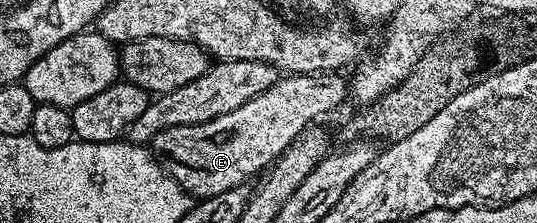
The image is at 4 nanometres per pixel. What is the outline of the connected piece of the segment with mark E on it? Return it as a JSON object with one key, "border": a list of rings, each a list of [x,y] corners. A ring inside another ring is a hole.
{"border":[[[322,72],[319,74],[292,74],[279,77],[272,88],[263,94],[250,98],[246,104],[240,104],[232,112],[224,112],[224,116],[216,116],[216,120],[208,120],[204,124],[164,128],[155,134],[152,153],[157,162],[172,180],[176,180],[185,188],[186,193],[195,199],[220,196],[220,192],[228,192],[232,188],[249,183],[250,177],[261,175],[263,171],[274,165],[274,162],[304,132],[306,126],[315,120],[322,120],[329,110],[334,110],[348,98],[348,82],[338,72]]]}

